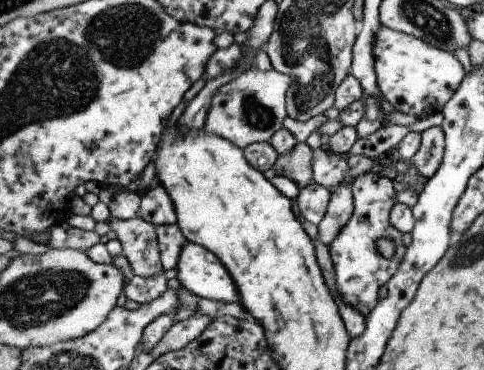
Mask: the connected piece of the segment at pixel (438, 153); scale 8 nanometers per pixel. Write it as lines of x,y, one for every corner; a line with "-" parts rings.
440,126
426,128
419,133
421,140
416,153
409,160
418,174
430,179
438,167
444,153
444,137

